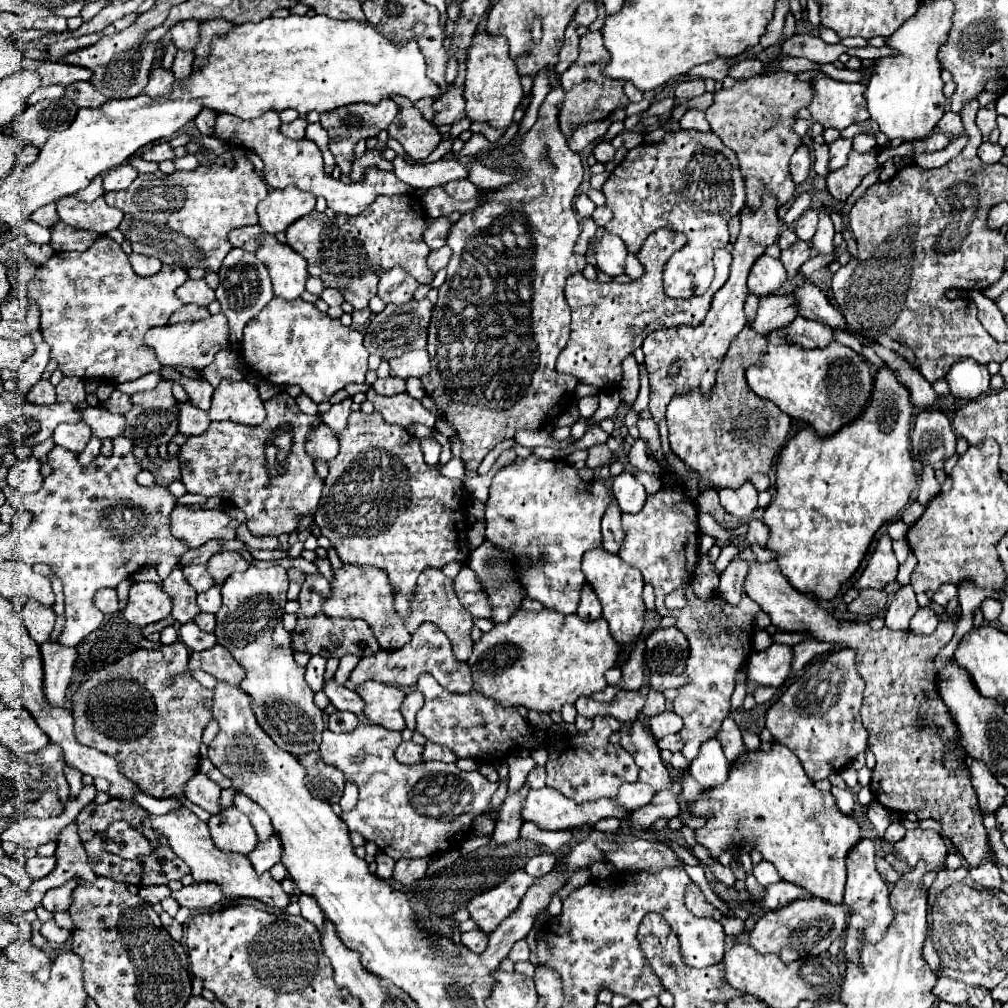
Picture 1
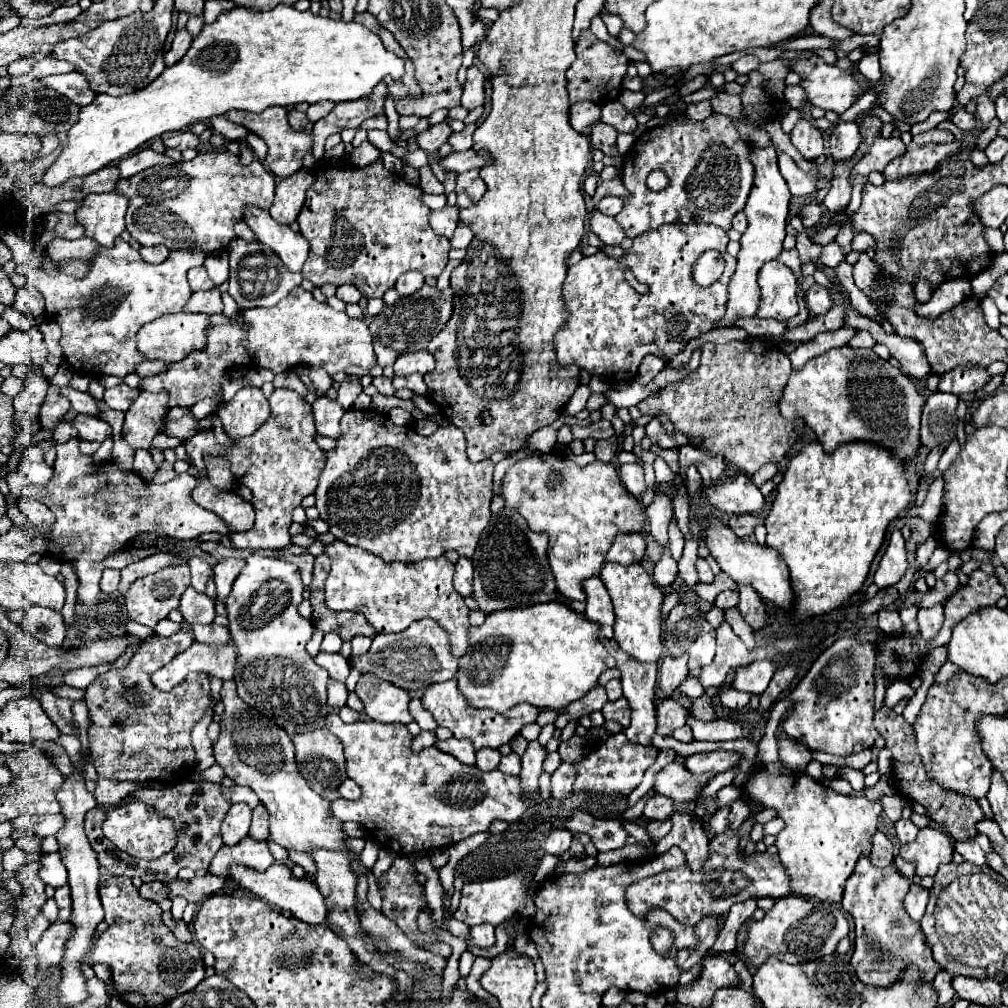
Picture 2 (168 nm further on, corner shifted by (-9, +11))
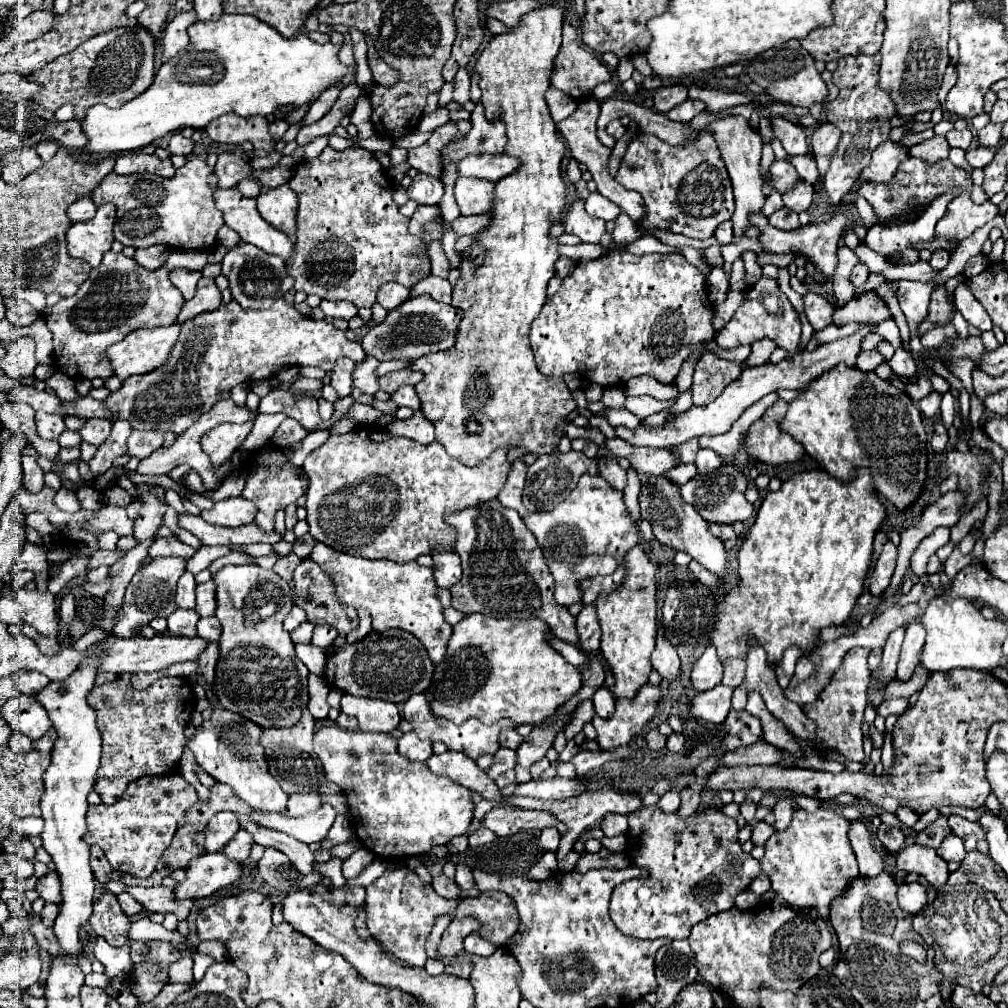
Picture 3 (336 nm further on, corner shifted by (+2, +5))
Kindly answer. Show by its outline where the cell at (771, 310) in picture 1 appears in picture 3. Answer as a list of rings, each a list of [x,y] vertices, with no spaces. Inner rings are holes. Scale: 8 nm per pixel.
[[[808,292],[804,296],[804,312],[806,312],[806,318],[812,324],[812,328],[814,330],[822,330],[828,324],[832,324],[834,306],[826,298],[822,298],[820,294]]]

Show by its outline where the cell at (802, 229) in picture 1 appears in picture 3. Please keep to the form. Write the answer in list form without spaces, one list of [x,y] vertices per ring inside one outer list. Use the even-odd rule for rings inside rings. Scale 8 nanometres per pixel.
[[[782,206],[778,212],[774,212],[768,222],[780,230],[796,230],[800,228],[800,220],[798,220],[798,214],[794,210],[788,210],[786,206]]]

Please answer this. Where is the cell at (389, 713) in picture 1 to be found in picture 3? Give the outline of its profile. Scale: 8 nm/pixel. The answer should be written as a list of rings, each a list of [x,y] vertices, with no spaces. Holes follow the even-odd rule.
[[[344,694],[342,712],[354,716],[362,732],[392,732],[400,722],[396,704],[376,698],[358,698],[352,694]]]

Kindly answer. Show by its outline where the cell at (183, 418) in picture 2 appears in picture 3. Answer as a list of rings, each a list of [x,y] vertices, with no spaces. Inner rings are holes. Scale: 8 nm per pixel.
[[[134,430],[128,438],[128,454],[146,458],[154,450],[158,450],[164,444],[164,432],[162,430]]]

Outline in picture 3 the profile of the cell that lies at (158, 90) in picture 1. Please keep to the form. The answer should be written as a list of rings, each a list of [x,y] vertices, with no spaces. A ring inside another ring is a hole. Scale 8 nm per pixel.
[[[188,10],[188,12],[174,16],[166,24],[164,38],[162,38],[162,62],[168,62],[170,58],[174,58],[180,50],[184,50],[188,46],[188,32],[186,30],[194,22],[196,22],[194,10]]]

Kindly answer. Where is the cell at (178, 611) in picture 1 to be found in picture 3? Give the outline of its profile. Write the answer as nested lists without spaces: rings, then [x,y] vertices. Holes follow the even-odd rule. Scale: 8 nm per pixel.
[[[178,608],[174,614],[168,616],[168,630],[176,636],[196,636],[196,622],[198,622],[196,610],[184,610]]]

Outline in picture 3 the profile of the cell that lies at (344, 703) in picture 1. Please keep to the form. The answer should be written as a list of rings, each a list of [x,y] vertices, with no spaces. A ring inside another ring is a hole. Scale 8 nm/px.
[[[298,644],[296,646],[296,656],[306,664],[306,668],[316,674],[316,676],[324,676],[324,670],[326,670],[326,652],[324,650],[316,650],[316,646],[308,644],[308,646],[302,646]]]

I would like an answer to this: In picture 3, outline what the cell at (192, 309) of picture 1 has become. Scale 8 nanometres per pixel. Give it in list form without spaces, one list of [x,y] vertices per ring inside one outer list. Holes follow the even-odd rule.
[[[200,278],[200,286],[196,290],[196,296],[192,300],[186,300],[180,314],[178,314],[178,324],[184,324],[186,320],[208,312],[216,310],[220,306],[220,290],[216,288],[214,280],[210,278]]]

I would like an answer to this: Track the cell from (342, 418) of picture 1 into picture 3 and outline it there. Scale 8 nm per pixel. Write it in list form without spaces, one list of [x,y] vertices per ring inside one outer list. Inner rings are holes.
[[[340,358],[340,362],[336,364],[336,370],[332,370],[332,380],[330,384],[334,386],[338,398],[350,396],[352,394],[352,370],[354,370],[354,362],[350,358]]]

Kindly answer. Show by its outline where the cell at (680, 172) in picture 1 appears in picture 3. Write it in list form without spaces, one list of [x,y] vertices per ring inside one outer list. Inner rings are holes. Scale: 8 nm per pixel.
[[[700,130],[694,142],[686,146],[670,146],[654,134],[638,134],[628,144],[616,180],[642,194],[646,214],[638,226],[646,230],[672,230],[688,234],[688,238],[712,238],[716,226],[732,218],[734,196],[728,170],[722,162],[718,144],[710,130]]]

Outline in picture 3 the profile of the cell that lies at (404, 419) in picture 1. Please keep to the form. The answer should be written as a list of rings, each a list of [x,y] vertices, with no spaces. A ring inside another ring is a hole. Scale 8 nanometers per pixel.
[[[364,358],[364,362],[360,362],[356,366],[356,370],[352,372],[352,376],[354,376],[354,388],[362,390],[364,394],[374,396],[380,390],[378,378],[374,374],[376,366],[378,366],[378,360],[376,358]]]

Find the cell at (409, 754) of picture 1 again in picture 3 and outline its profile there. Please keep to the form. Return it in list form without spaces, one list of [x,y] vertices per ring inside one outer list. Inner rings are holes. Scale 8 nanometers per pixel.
[[[414,732],[404,734],[398,740],[398,752],[408,758],[408,760],[428,760],[432,756],[432,742],[430,740],[420,740]]]

